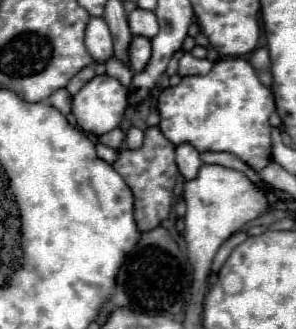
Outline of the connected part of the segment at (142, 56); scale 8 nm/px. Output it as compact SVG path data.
M133 37L127 49L127 55L129 55L129 65L133 67L133 71L135 73L141 71L151 57L151 41L145 37Z

